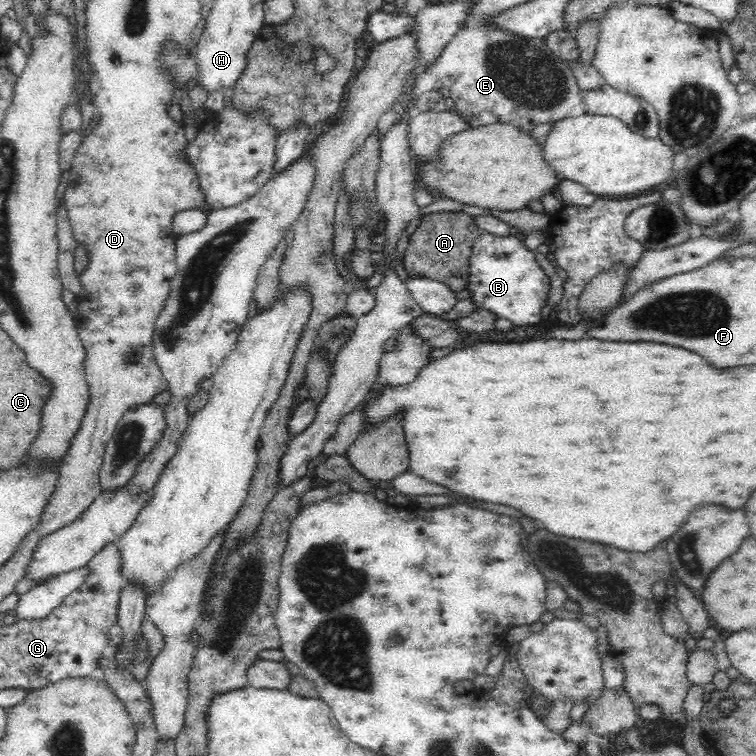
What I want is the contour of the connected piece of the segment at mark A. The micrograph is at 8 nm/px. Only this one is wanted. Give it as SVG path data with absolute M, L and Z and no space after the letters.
M459 211L433 212L424 215L417 229L411 234L405 250L404 267L408 276L433 278L450 285L452 291L467 288L469 257L474 240L481 233L473 223L473 217Z

